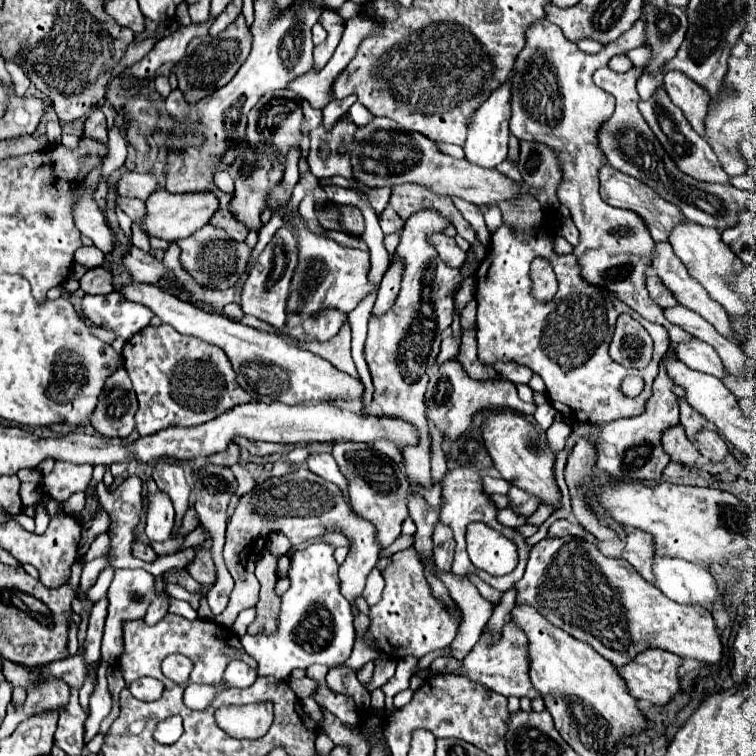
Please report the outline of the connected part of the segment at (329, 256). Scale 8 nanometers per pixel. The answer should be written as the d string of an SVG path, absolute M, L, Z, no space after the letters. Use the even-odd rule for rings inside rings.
M284 214L284 222L296 224L298 230L298 244L300 244L300 256L298 256L298 266L292 278L292 288L290 288L290 298L288 298L288 310L302 312L302 314L316 314L320 308L338 308L342 312L354 310L370 292L378 290L378 284L372 284L368 274L370 274L370 254L362 250L352 250L352 248L342 248L330 238L310 234L302 220L300 214Z

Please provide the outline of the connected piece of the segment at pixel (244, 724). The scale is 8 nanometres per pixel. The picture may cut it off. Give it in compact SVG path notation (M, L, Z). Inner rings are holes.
M272 702L248 706L222 706L216 710L218 726L234 738L258 738L270 728Z

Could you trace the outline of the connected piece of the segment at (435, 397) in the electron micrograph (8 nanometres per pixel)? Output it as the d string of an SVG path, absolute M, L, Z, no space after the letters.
M448 360L442 366L438 366L438 372L432 376L432 380L428 384L424 404L426 404L428 420L438 428L440 436L446 442L458 440L470 428L474 416L478 412L484 412L486 408L490 408L490 410L510 408L510 410L516 410L522 414L534 414L536 412L536 404L528 404L528 402L522 402L518 398L516 386L510 380L500 378L494 382L476 382L476 380L466 376L466 372L462 370L462 366L456 360Z

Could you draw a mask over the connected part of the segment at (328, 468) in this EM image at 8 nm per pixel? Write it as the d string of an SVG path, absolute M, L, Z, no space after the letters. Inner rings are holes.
M322 452L322 454L314 454L308 458L308 468L318 474L320 478L324 478L326 482L336 484L342 490L342 496L348 500L348 480L342 476L336 460L332 458L330 452Z

